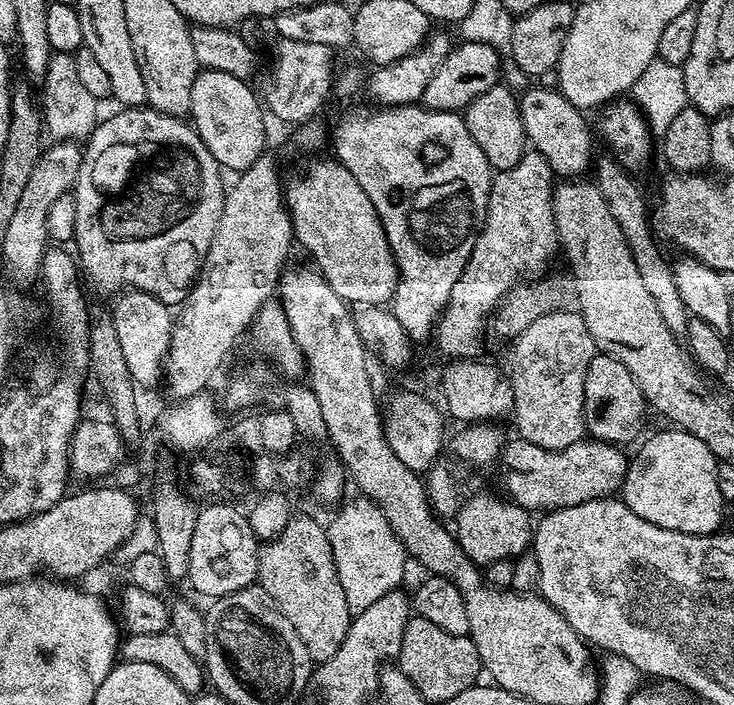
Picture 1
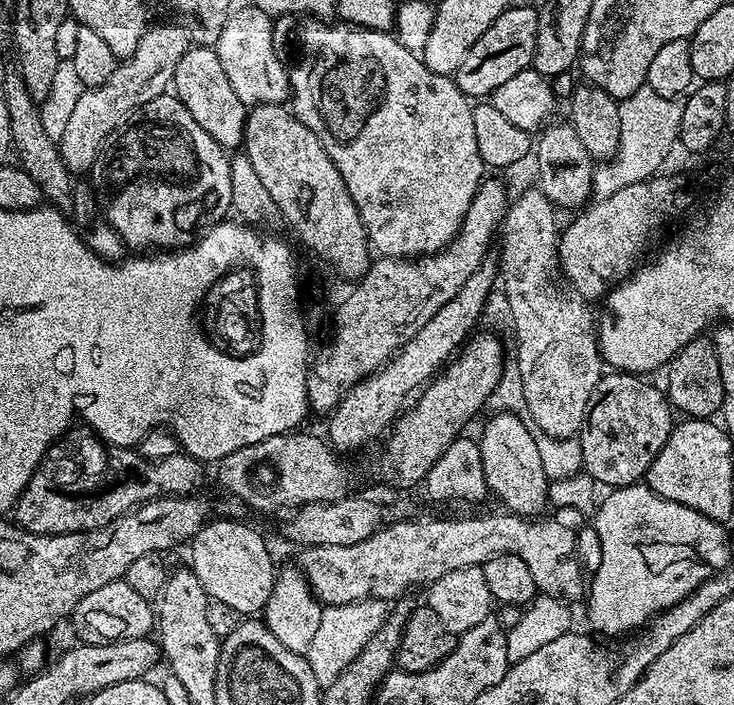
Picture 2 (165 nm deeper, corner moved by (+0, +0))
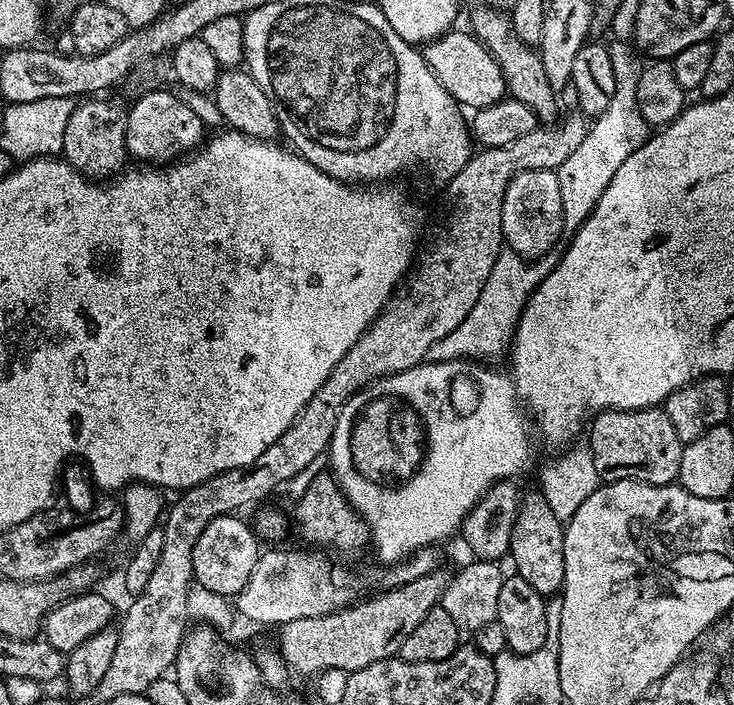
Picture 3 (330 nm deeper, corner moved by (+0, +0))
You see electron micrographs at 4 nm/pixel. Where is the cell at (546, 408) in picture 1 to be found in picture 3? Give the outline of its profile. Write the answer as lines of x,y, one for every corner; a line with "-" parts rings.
535,168
518,173
510,182
510,186
506,186
506,194
502,198
502,234
505,245
525,258
544,256
557,247
556,239
561,239
563,231
562,190
558,190
555,171
550,168

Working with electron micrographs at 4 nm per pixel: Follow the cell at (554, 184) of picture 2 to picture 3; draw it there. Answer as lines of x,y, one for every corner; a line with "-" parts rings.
495,7
476,8
472,12
470,31
481,44
488,48
488,53
498,62
504,75
504,87
511,99
522,102
534,110
537,121
552,122
556,116
558,93
550,86
550,78
542,66
539,51
533,45
522,42
512,29
512,21
503,11

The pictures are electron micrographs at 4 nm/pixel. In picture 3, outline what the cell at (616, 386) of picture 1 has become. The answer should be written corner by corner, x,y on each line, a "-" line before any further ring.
663,407
597,412
591,417
587,432
586,443
594,454
594,466
601,481
637,480
643,484
662,486
673,483
679,477
684,444

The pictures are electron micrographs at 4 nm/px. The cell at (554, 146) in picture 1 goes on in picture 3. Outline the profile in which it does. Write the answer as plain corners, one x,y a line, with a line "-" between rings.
453,30
444,33
437,40
423,45
424,60
430,66
434,78
446,86
456,103
468,110
494,106
494,102
505,99
504,75
498,62
488,53
486,45
481,44
471,31

